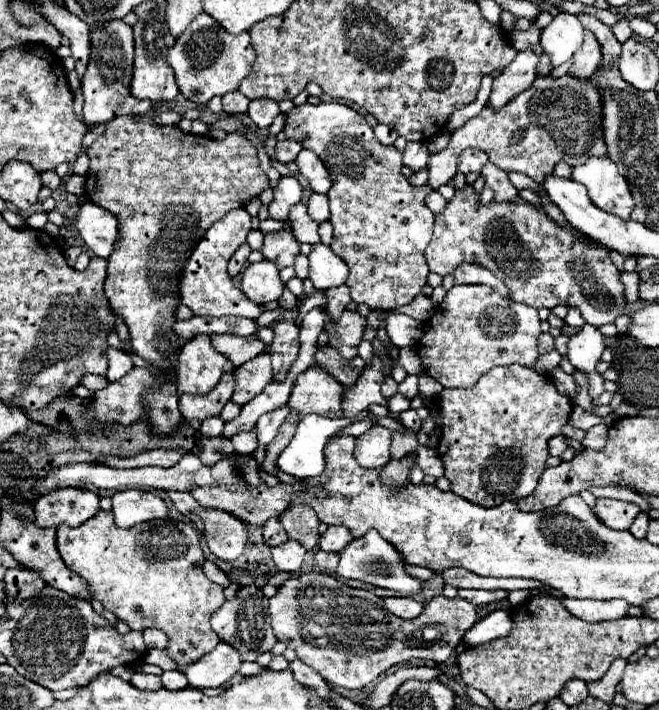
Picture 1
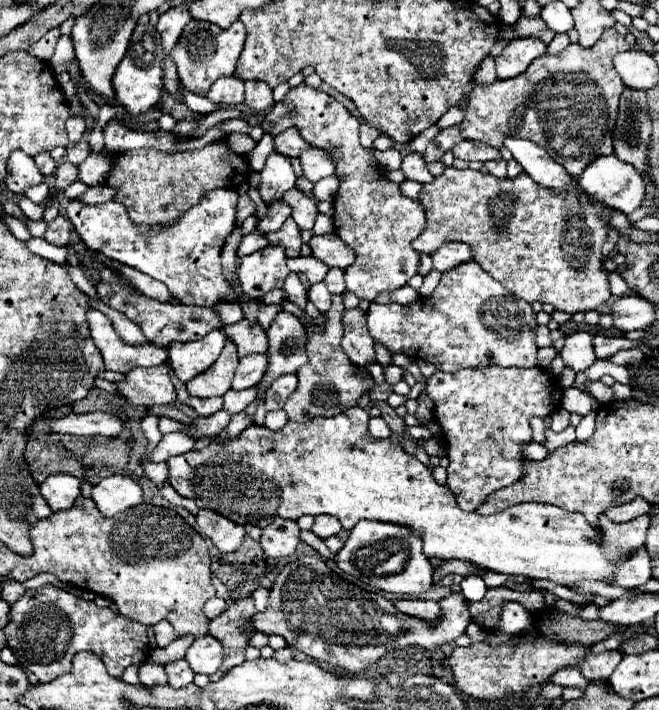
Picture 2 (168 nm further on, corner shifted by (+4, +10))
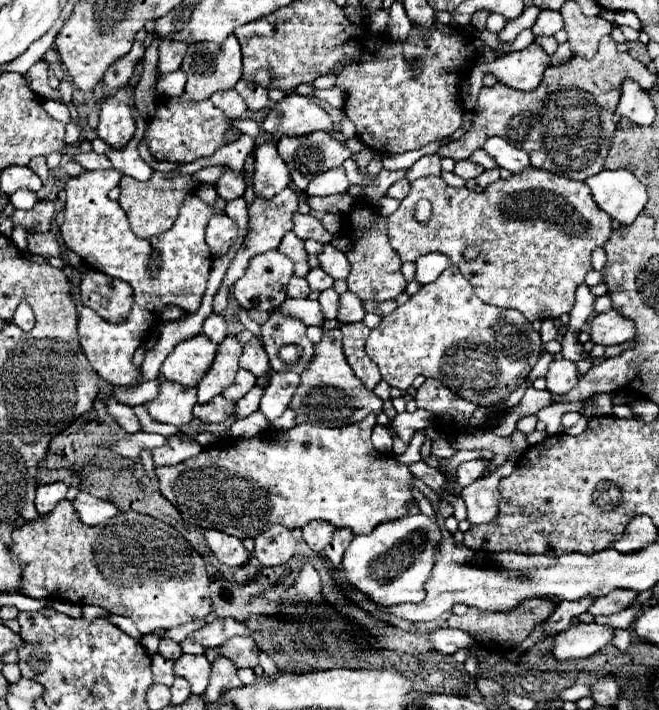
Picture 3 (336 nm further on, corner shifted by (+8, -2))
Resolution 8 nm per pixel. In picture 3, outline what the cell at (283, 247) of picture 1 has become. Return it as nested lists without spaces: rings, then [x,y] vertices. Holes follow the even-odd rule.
[[[287,232],[287,234],[285,234],[285,238],[281,240],[279,250],[293,260],[293,264],[295,264],[295,274],[297,274],[297,276],[305,276],[305,274],[311,270],[309,264],[307,264],[305,246],[303,246],[303,242],[301,242],[293,232]]]

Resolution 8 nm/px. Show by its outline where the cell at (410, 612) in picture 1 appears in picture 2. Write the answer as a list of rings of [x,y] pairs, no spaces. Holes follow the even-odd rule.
[[[395,600],[395,606],[399,608],[399,612],[415,618],[423,618],[427,622],[439,618],[439,606],[437,602],[431,600]]]

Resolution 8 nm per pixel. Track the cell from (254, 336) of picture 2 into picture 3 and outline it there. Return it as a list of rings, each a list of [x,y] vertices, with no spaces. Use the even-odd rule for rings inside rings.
[[[243,330],[237,338],[243,344],[243,356],[239,360],[239,366],[253,372],[257,378],[269,376],[271,366],[269,366],[269,358],[267,358],[267,352],[265,352],[261,340],[255,334],[247,332],[247,330]]]

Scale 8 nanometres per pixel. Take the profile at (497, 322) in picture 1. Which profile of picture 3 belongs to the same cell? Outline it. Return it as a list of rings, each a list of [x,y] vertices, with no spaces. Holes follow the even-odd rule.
[[[449,266],[435,282],[421,286],[415,296],[395,308],[391,316],[385,316],[383,322],[371,330],[365,350],[379,366],[383,380],[389,386],[395,386],[390,390],[391,399],[402,396],[401,390],[407,390],[415,376],[423,374],[425,378],[441,380],[441,384],[445,384],[445,388],[449,388],[455,396],[485,406],[497,404],[497,400],[507,400],[509,394],[523,384],[541,354],[541,336],[533,330],[531,322],[521,316],[521,312],[481,302],[473,292],[473,286],[469,286],[465,276],[461,276],[459,268]]]

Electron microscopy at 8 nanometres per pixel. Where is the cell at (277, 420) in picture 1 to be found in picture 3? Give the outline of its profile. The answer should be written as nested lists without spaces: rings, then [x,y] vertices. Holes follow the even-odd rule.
[[[273,372],[271,374],[271,380],[261,398],[261,412],[267,416],[267,420],[275,420],[283,414],[297,386],[299,386],[297,372]]]

